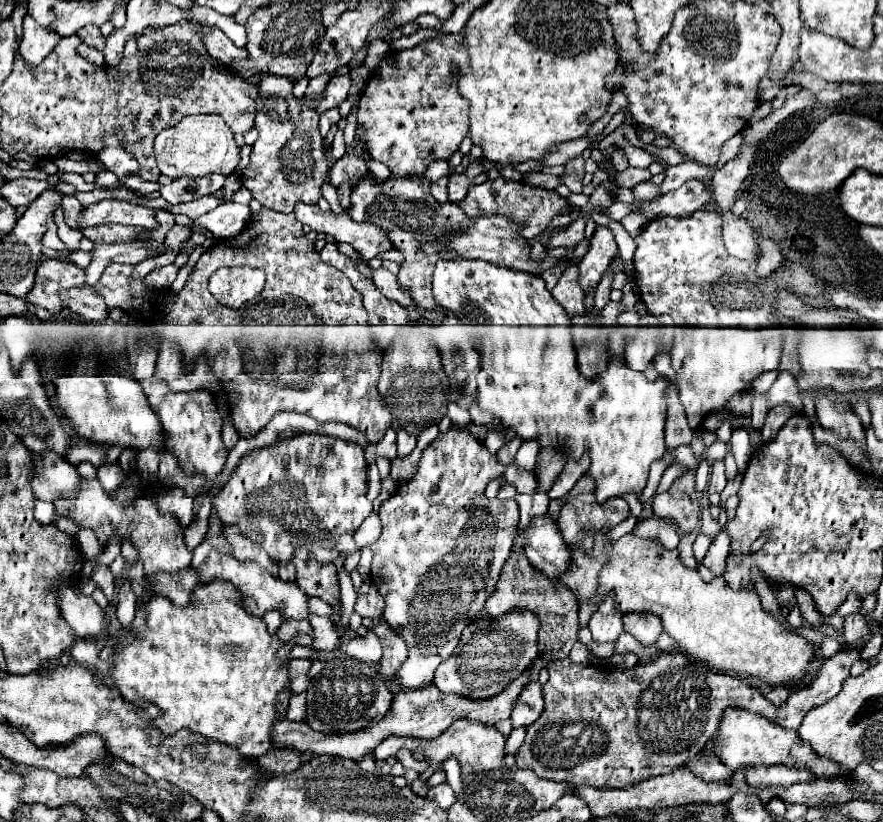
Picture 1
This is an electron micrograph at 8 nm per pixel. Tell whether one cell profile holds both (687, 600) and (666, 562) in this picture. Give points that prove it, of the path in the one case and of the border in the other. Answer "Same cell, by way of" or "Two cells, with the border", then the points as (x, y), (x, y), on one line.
Same cell, by way of (676, 594)

